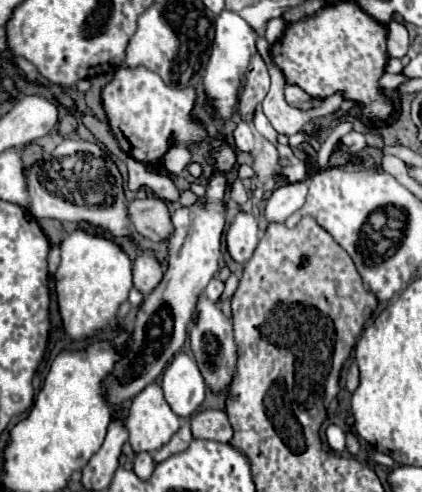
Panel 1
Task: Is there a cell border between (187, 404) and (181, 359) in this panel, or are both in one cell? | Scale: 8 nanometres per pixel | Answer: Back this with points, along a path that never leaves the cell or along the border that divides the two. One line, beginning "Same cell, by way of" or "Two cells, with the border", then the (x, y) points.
Same cell, by way of (178, 380)

